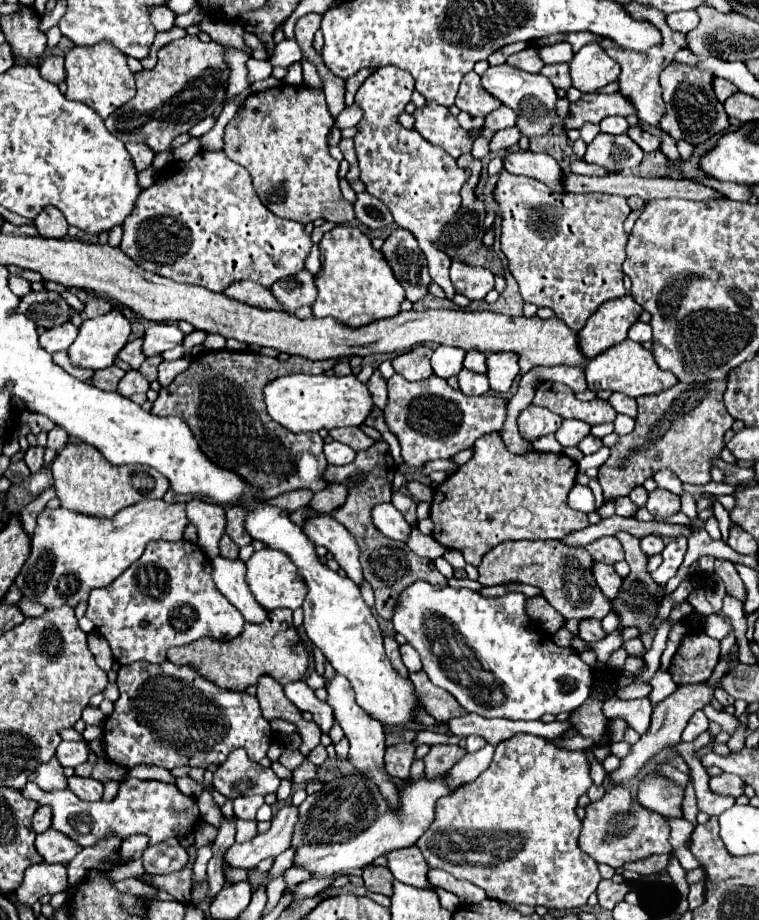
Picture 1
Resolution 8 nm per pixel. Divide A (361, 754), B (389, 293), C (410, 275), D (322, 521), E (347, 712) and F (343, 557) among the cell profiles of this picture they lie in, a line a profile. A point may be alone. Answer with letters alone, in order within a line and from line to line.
A E
B
C
D F

